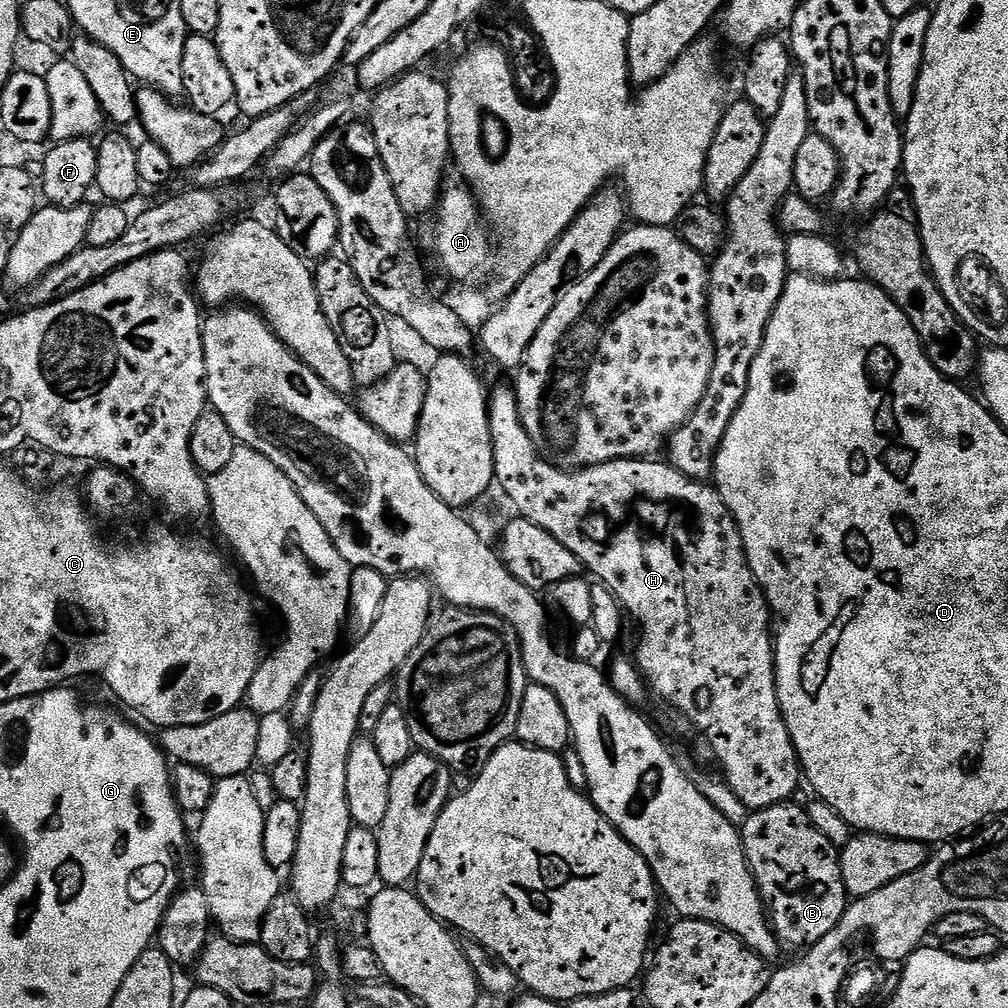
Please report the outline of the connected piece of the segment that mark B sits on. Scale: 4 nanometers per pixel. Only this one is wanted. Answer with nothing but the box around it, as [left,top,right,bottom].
[742,802,850,949]

